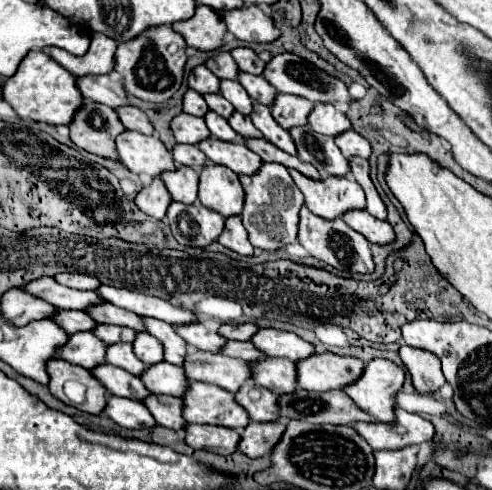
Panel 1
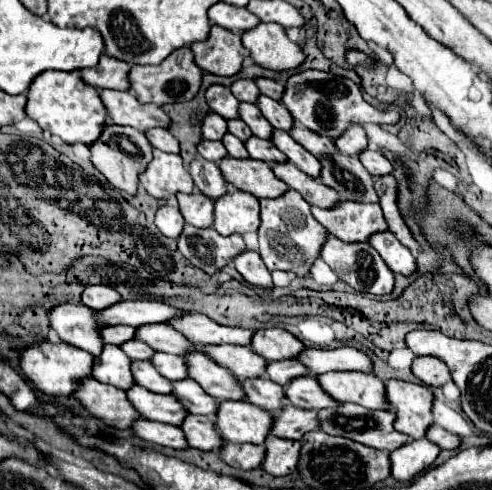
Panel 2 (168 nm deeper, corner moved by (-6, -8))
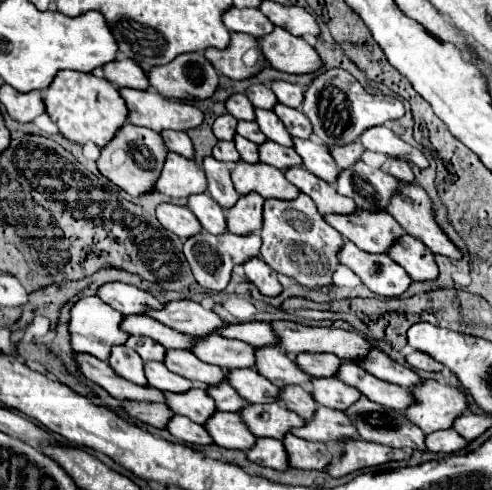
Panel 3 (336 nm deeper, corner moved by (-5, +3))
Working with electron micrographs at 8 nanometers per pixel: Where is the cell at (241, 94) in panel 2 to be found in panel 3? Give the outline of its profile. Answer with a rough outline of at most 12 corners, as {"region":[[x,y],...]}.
{"region":[[252,84],[244,92],[256,108],[272,110],[278,102],[264,84]]}

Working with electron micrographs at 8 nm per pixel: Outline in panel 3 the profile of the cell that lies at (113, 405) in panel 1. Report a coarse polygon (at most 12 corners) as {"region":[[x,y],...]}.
{"region":[[172,416],[166,430],[174,438],[196,446],[212,444],[200,424],[186,416]]}

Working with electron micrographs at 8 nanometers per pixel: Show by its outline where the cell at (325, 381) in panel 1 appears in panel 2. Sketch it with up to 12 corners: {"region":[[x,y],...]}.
{"region":[[359,371],[319,375],[341,403],[389,411],[385,385]]}

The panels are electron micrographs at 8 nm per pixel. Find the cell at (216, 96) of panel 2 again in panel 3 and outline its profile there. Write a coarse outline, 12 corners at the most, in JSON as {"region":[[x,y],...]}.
{"region":[[230,94],[226,110],[236,120],[254,120],[244,94]]}

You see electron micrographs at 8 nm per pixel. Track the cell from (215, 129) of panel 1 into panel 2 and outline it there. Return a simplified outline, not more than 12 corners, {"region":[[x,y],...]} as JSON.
{"region":[[225,135],[223,145],[235,159],[247,159],[245,145],[235,135]]}

